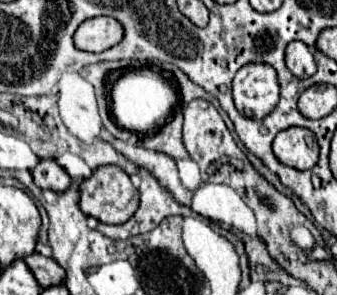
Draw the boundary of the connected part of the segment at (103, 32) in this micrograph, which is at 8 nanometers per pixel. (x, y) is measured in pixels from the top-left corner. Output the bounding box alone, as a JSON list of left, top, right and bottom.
[73,17,123,53]

